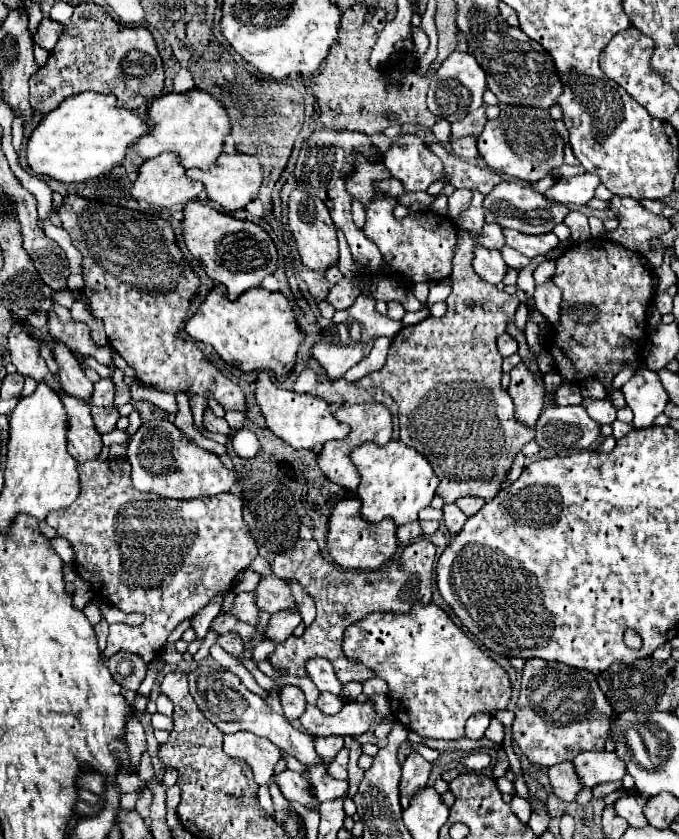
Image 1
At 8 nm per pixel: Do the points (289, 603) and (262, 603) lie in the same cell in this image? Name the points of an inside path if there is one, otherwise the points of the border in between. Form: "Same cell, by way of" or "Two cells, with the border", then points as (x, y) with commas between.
Same cell, by way of (275, 603)

